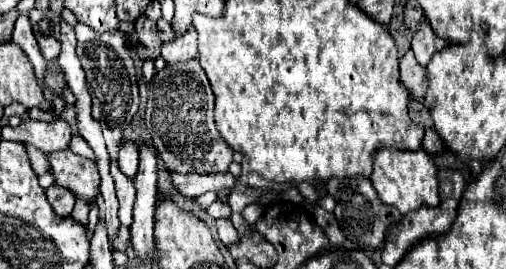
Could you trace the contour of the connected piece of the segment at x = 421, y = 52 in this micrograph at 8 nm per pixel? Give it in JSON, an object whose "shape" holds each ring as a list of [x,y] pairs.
{"shape":[[[422,20],[416,26],[414,40],[412,40],[412,52],[422,66],[426,66],[428,60],[432,58],[432,54],[442,50],[446,44],[448,44],[448,40],[440,40],[440,36],[436,36],[436,32],[432,32],[432,28],[428,28],[428,20]]]}

